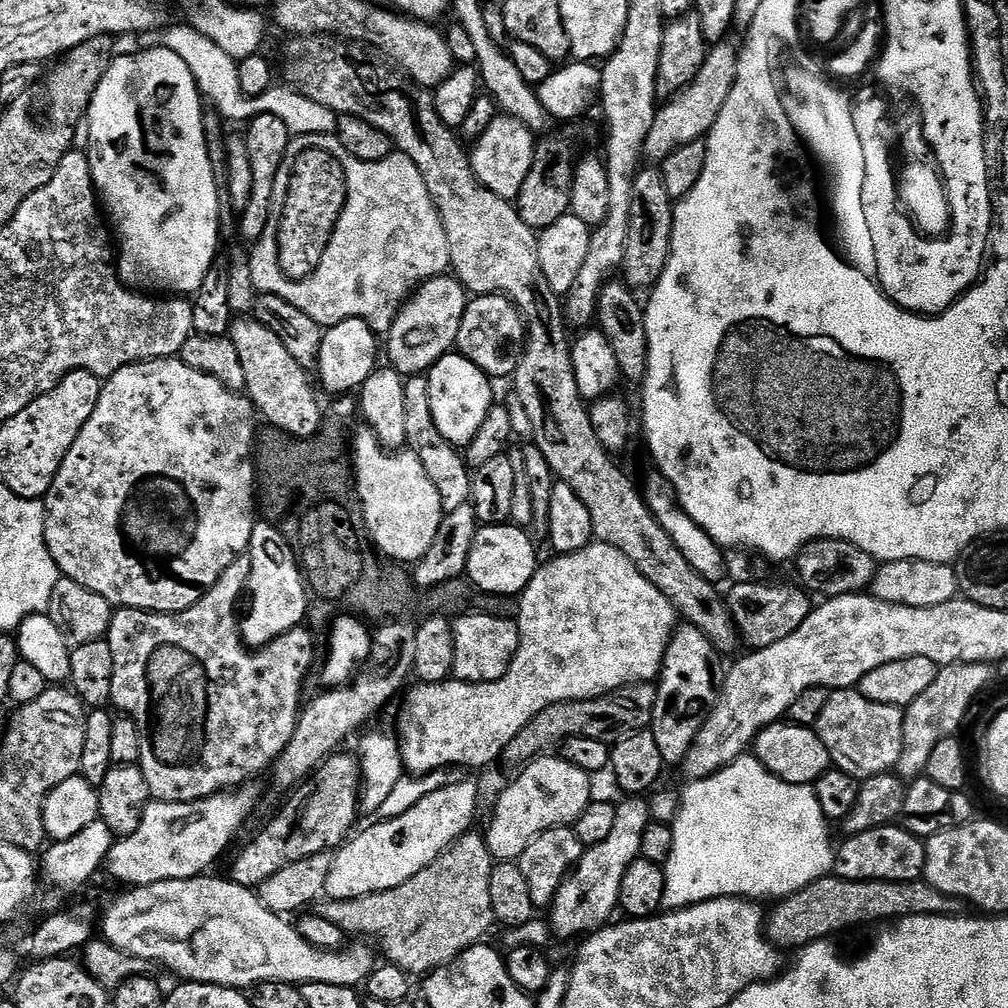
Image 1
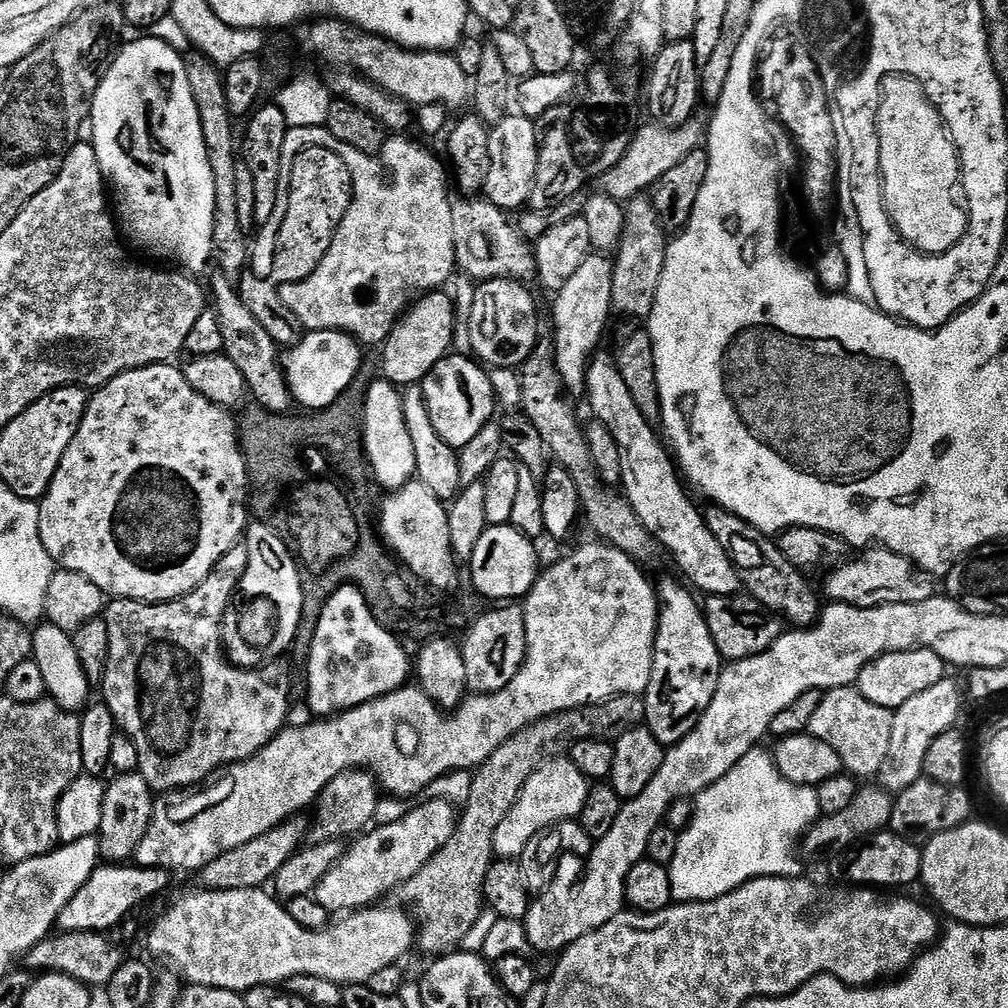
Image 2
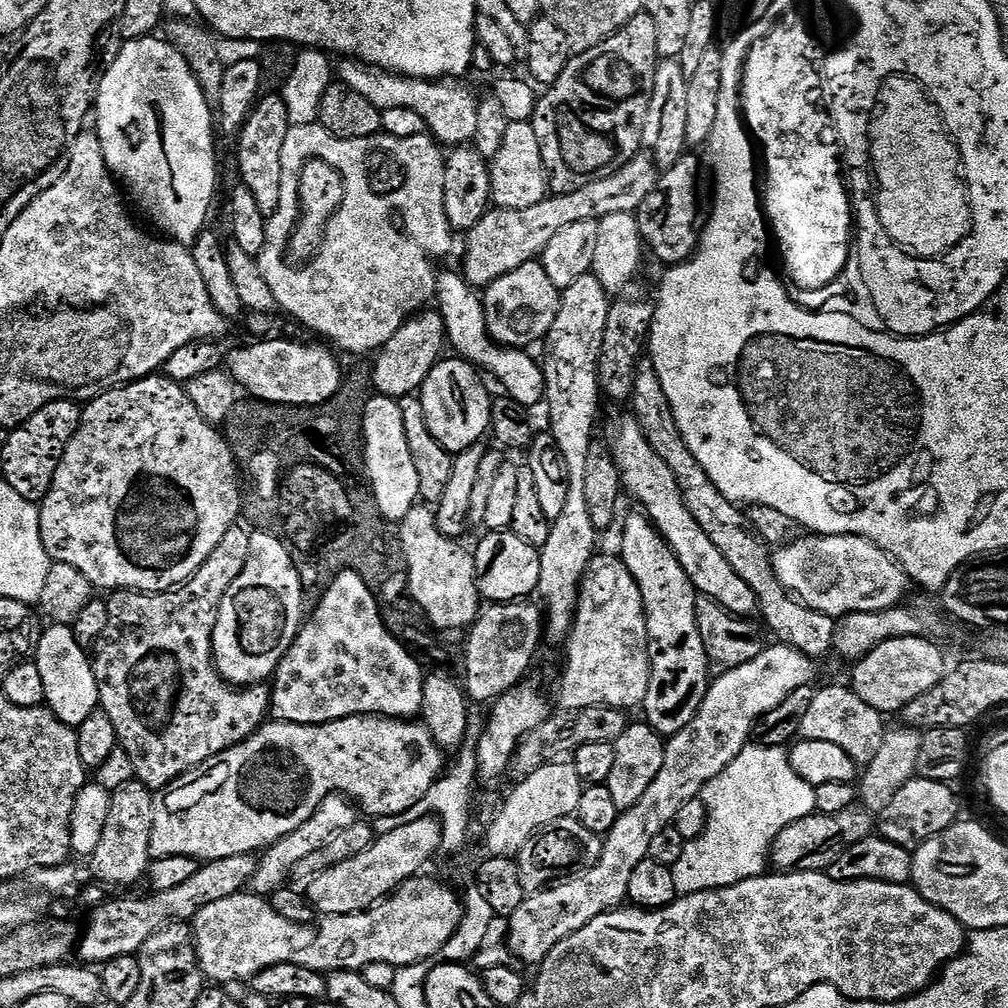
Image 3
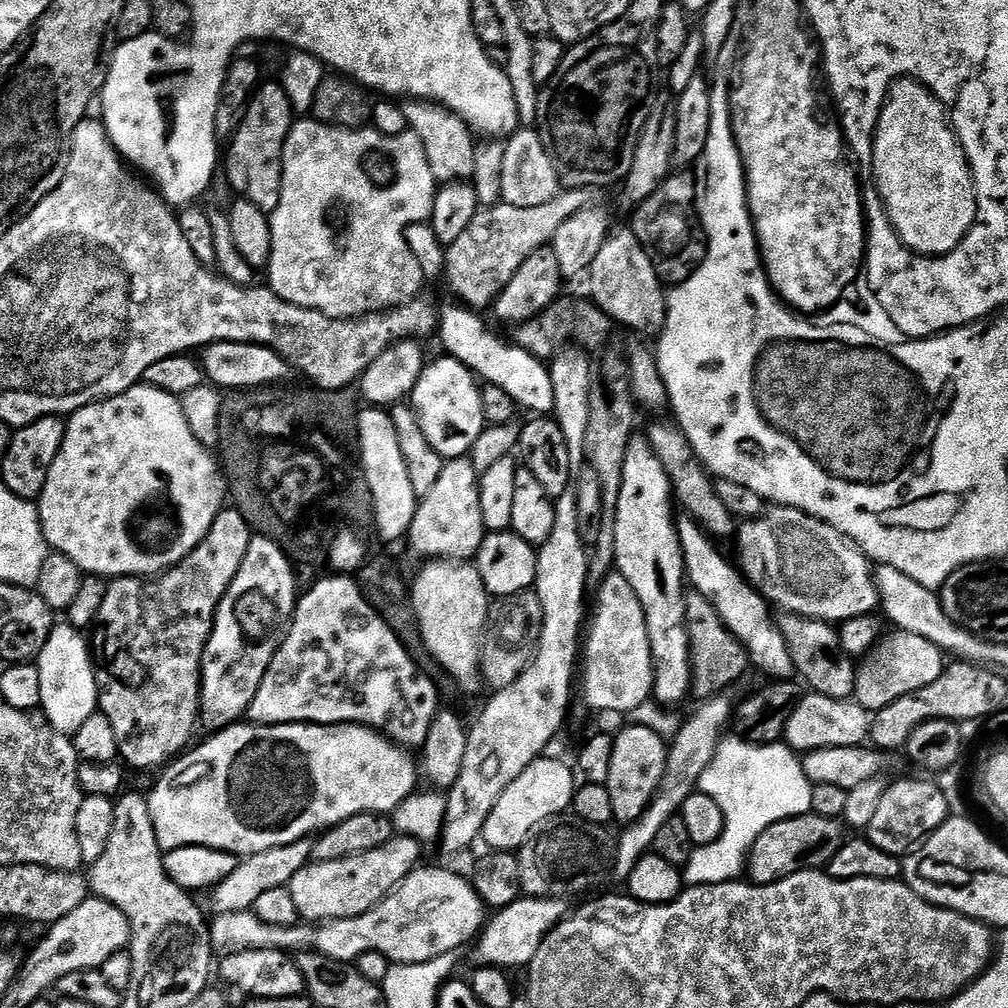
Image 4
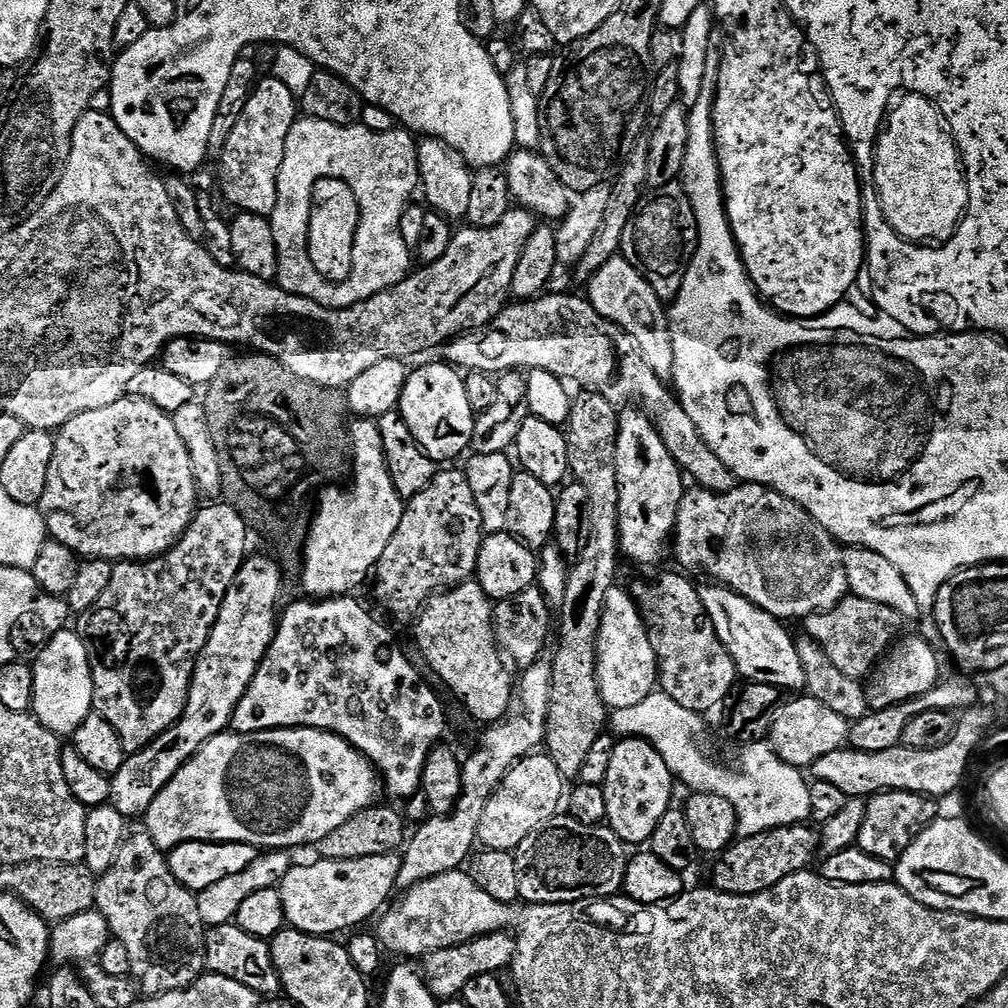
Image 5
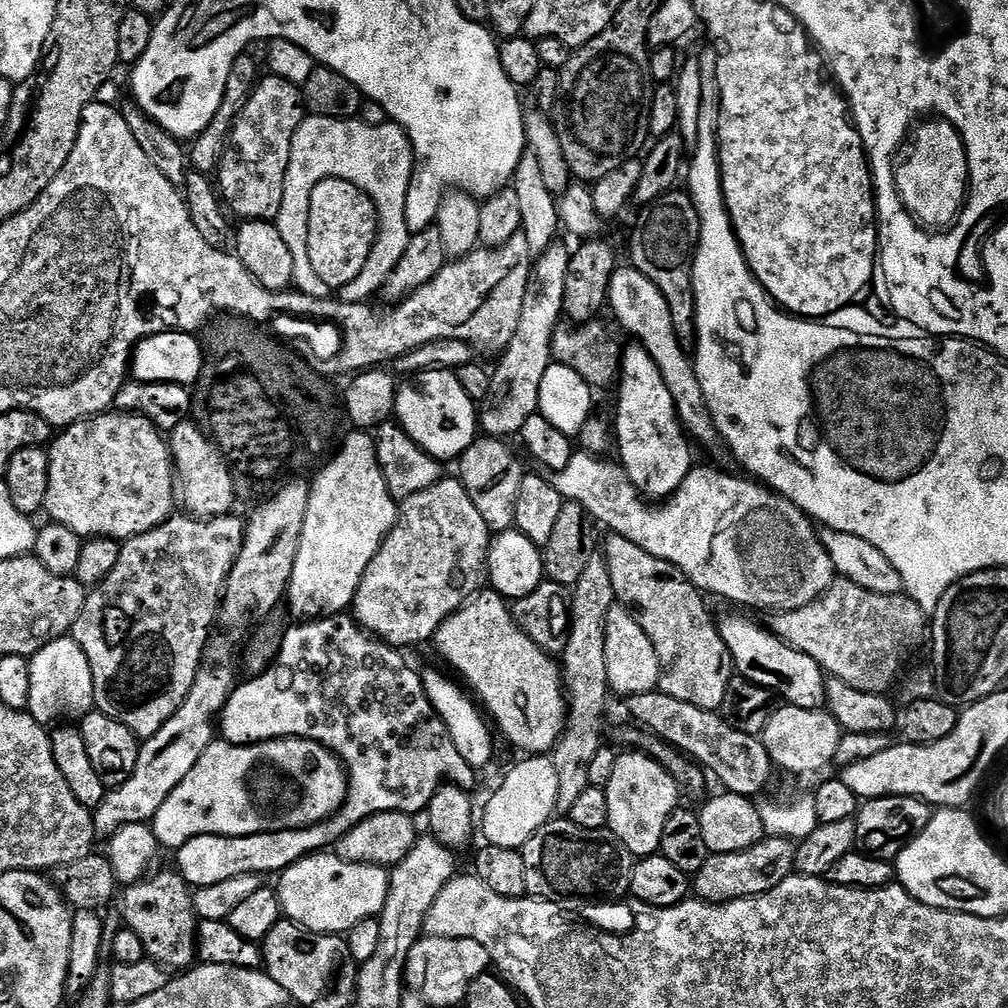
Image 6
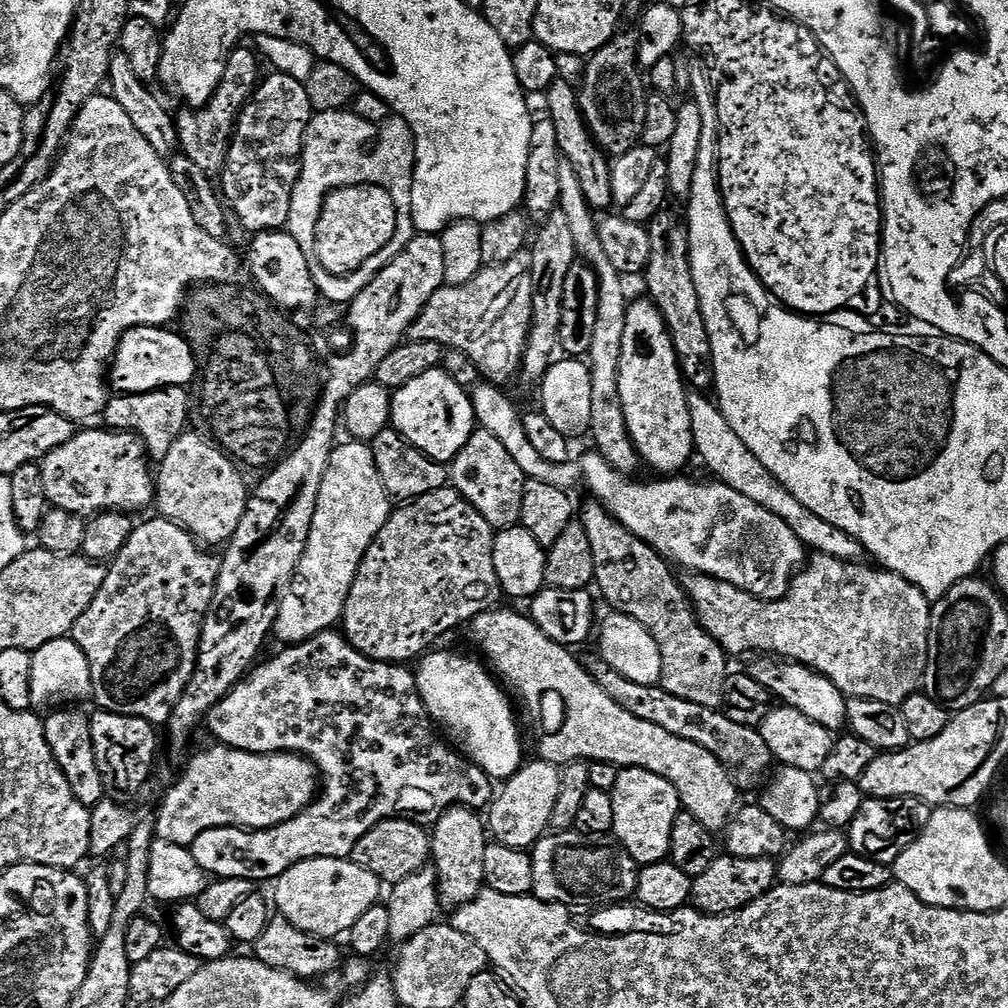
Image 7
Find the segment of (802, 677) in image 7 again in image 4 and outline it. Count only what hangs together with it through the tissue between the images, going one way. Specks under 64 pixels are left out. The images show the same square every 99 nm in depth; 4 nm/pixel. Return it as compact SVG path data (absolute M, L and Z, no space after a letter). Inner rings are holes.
M684 518L678 524L680 545L684 551L686 580L695 591L700 592L714 606L722 622L744 645L751 663L772 676L793 675L790 650L782 638L777 621L772 620L770 605L764 595L749 582L739 567L736 568L716 549L717 541L704 531L695 519Z

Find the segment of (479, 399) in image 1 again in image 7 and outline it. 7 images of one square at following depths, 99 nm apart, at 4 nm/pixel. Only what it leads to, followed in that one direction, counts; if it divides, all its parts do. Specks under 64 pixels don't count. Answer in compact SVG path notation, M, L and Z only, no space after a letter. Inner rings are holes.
M443 367L426 370L418 378L410 378L406 386L392 392L391 427L402 433L422 454L440 464L451 465L452 459L466 446L477 427L472 397Z

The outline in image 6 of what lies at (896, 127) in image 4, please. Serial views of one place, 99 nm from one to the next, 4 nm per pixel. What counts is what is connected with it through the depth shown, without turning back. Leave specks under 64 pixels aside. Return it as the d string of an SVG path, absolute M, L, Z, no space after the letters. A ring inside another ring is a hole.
M942 118L931 120L923 121L913 131L906 162L901 161L895 169L896 186L905 209L915 220L923 227L942 230L957 221L965 205L969 191L968 155L960 132L951 123Z

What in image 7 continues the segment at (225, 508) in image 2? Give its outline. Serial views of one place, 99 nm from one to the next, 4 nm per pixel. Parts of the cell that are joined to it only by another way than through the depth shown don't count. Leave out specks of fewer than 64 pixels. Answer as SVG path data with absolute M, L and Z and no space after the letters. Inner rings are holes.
M107 427L77 431L58 450L44 457L40 464L42 486L46 486L49 505L88 518L97 512L127 512L136 514L139 508L153 503L156 495L153 469L148 469L150 457L139 436L118 432Z

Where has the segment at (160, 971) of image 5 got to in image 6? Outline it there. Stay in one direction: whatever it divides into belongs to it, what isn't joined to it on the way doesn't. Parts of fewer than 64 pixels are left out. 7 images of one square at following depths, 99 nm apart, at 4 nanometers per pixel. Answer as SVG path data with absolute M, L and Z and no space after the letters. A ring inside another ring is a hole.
M171 871L160 872L157 876L149 875L139 880L137 884L127 885L123 889L123 923L130 930L134 930L138 938L142 938L144 955L147 959L169 970L187 970L198 960L196 951L198 917L192 901L194 892L179 871Z

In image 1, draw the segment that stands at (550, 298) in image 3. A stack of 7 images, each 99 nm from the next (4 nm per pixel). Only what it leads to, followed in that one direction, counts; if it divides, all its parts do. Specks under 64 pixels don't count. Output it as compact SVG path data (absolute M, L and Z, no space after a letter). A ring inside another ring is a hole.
M477 296L469 299L466 310L462 314L462 326L458 326L458 338L456 348L459 355L465 356L478 370L482 370L489 378L496 376L511 377L520 365L520 357L524 355L526 343L526 325L520 309L506 296Z

